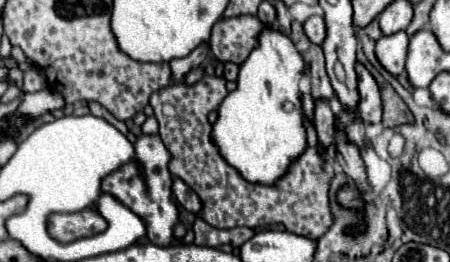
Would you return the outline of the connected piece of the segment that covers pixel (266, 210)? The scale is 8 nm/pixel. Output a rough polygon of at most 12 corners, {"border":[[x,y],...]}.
{"border":[[222,76],[150,96],[170,174],[214,228],[282,224],[318,240],[334,222],[336,144],[272,186],[244,180],[212,142]]}

